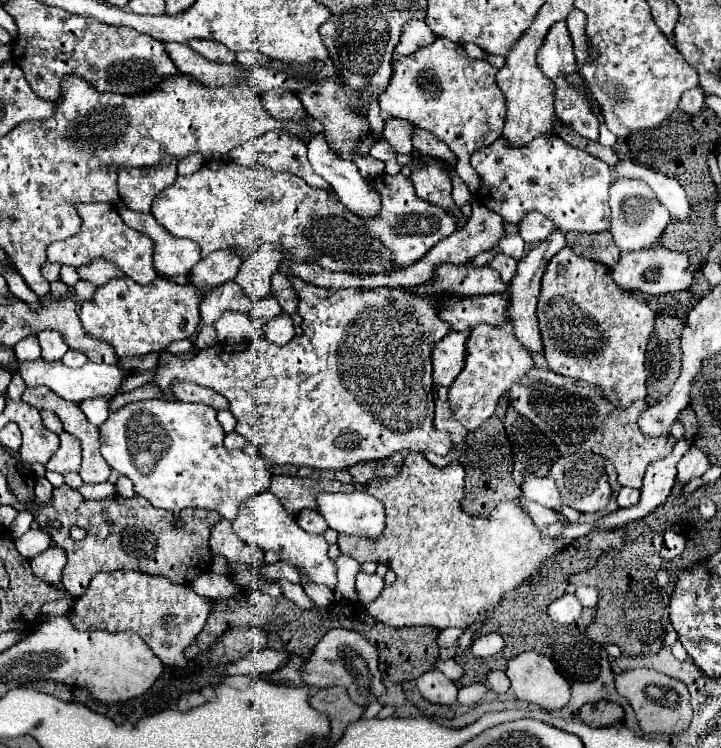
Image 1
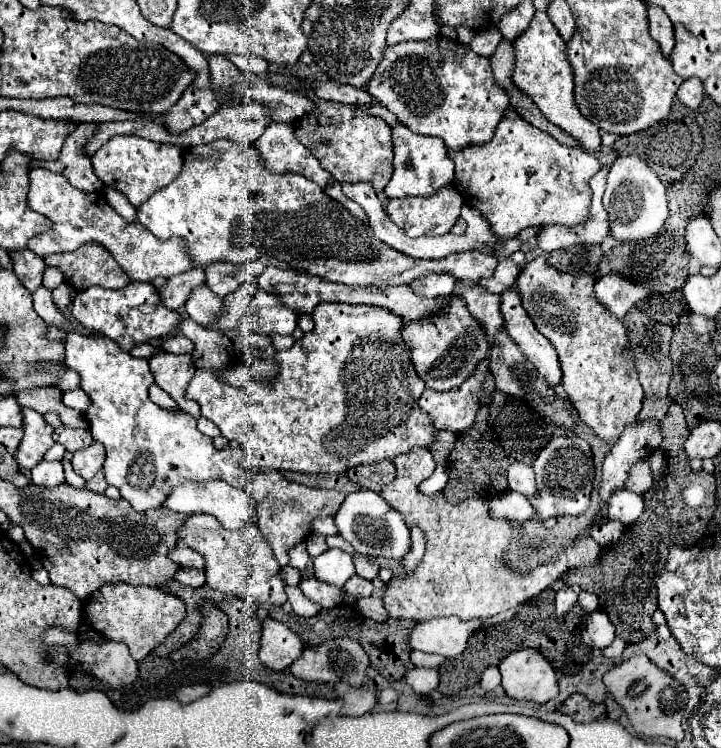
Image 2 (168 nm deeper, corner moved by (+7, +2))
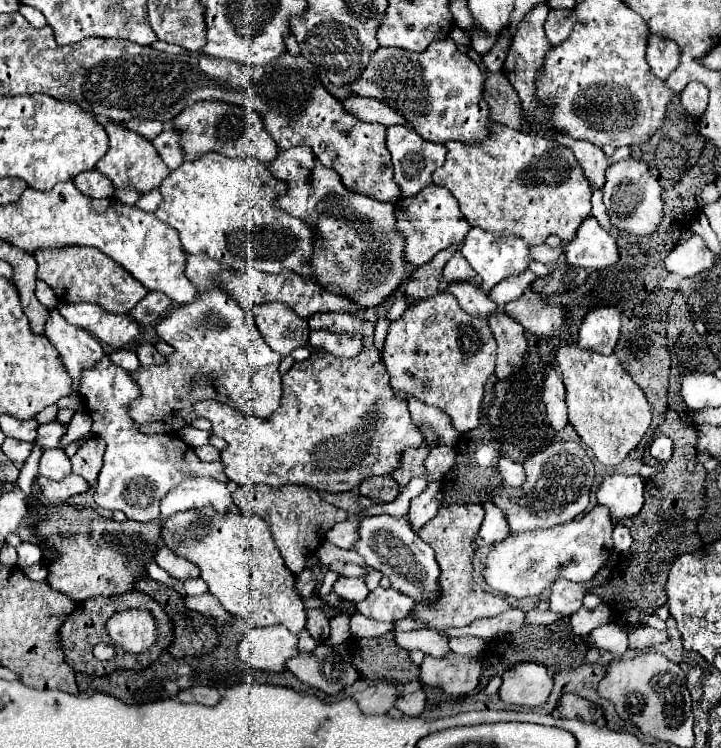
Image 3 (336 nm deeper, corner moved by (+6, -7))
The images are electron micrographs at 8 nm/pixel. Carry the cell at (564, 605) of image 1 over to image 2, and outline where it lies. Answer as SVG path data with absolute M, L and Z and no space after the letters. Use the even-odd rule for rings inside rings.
M561 588L555 592L555 614L557 616L565 616L575 604L577 604L577 594L571 588Z

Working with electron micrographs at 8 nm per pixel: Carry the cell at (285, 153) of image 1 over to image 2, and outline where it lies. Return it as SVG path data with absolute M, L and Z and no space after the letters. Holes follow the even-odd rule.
M275 122L269 124L267 130L263 132L263 136L255 142L255 146L257 146L257 150L261 152L267 170L271 170L271 172L299 172L299 174L303 174L305 178L309 178L309 180L313 180L315 184L319 184L329 198L333 198L333 200L337 200L341 206L345 206L345 210L349 210L349 214L353 214L363 226L367 226L367 214L361 210L361 206L359 206L357 202L351 202L351 200L343 194L341 184L339 184L339 182L319 164L319 160L295 138L291 124L275 124Z

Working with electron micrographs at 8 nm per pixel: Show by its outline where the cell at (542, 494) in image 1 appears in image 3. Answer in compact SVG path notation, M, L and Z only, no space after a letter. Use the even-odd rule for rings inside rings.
M502 457L498 461L498 469L500 469L500 475L508 487L522 487L522 481L526 481L526 473L524 473L522 463Z

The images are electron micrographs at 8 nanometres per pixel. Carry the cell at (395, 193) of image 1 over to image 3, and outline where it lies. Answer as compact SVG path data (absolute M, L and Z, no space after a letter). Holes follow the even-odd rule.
M428 185L416 195L416 199L406 199L396 207L396 229L404 237L404 259L412 265L422 265L428 263L438 251L454 243L462 245L470 225L462 219L458 201L450 195L450 191L440 185Z

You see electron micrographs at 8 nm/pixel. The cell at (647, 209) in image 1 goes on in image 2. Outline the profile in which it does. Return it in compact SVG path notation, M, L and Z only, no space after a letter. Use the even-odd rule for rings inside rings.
M635 154L619 156L609 168L607 190L603 194L603 208L609 214L613 238L619 242L639 242L655 236L669 214L665 190L665 184L643 158Z

